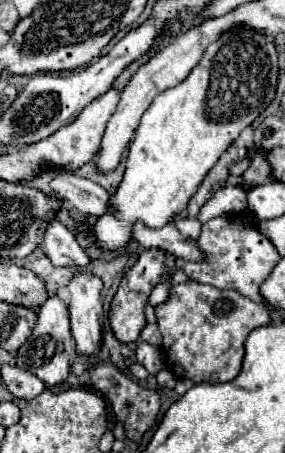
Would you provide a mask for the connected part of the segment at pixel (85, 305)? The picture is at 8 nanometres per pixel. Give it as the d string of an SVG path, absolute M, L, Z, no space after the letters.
M82 270L74 274L68 284L70 290L70 326L72 336L76 340L76 352L80 354L96 354L102 334L100 334L100 318L102 318L102 280L90 270Z

